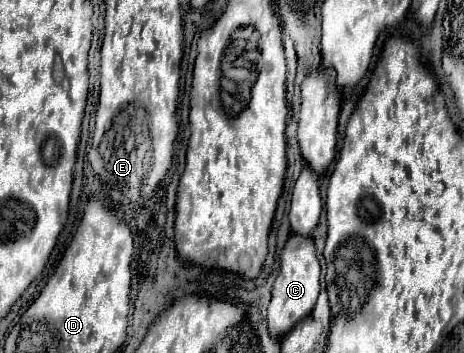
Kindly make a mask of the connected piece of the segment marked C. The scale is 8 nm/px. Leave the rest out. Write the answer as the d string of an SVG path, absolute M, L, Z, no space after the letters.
M293 233L281 251L281 267L279 267L279 275L273 283L271 303L267 309L267 325L269 325L271 335L281 337L299 319L303 319L305 315L309 315L313 311L313 305L319 295L319 275L321 275L321 267L319 267L319 261L315 255L315 245L313 245L311 237L299 237L297 233Z

